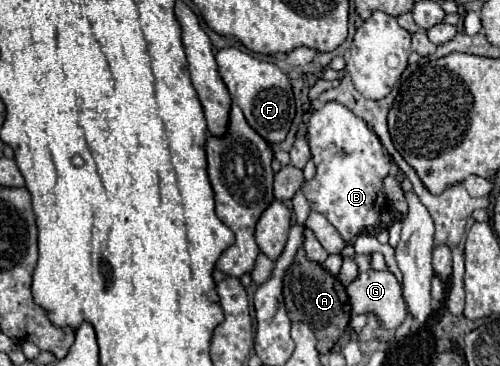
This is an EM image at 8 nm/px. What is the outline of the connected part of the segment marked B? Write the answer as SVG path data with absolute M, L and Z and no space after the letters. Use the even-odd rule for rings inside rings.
M326 102L322 108L312 112L306 138L316 164L316 176L302 184L302 192L308 198L310 208L324 214L346 242L376 228L380 222L380 210L386 204L382 180L390 172L390 162L378 136L344 104Z

